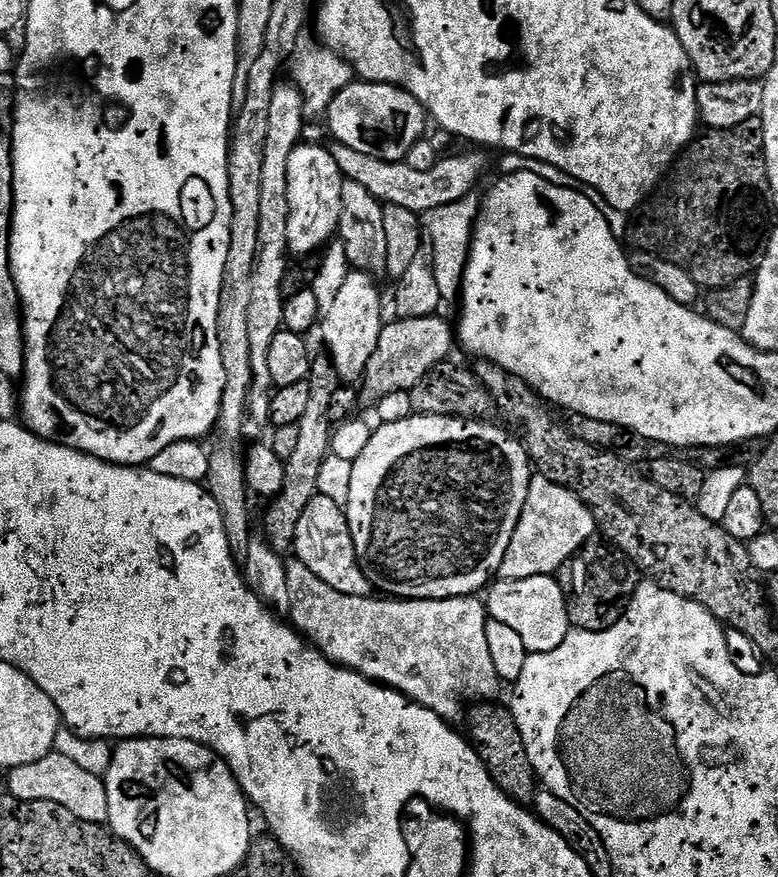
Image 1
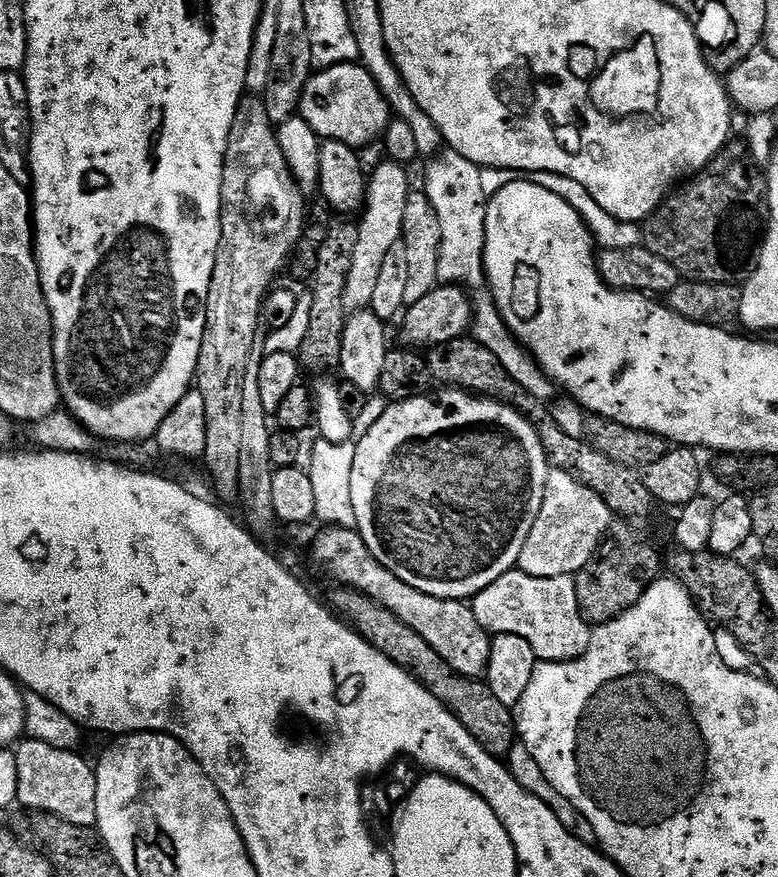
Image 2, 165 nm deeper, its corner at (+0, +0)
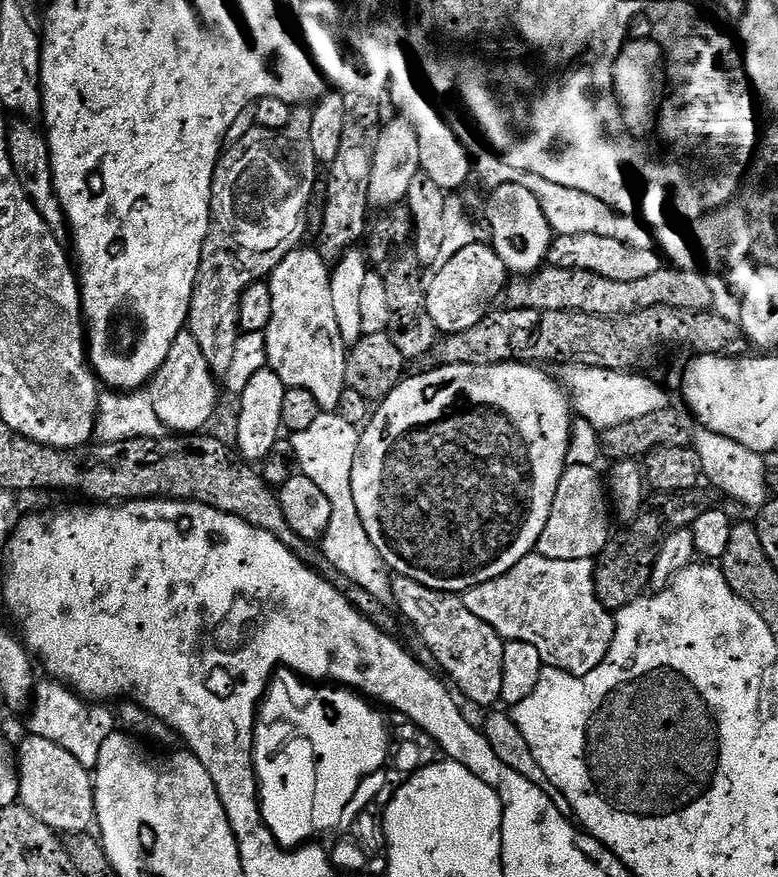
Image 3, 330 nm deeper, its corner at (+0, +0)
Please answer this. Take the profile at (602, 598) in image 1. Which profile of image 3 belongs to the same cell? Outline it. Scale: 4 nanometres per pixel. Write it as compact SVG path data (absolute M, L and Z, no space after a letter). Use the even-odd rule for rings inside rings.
M653 510L645 511L627 525L621 536L613 535L608 545L600 551L594 563L596 566L596 593L602 606L619 610L630 606L649 591L652 571L664 543L678 532L678 526L666 514Z

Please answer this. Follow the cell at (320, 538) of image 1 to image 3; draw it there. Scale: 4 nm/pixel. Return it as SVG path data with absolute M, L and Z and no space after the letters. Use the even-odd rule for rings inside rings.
M393 575L391 581L391 603L396 604L395 611L400 611L416 627L416 632L420 635L419 643L428 648L430 654L434 654L439 671L451 681L454 688L456 683L455 691L485 710L499 705L505 640L490 626L486 626L482 618L474 618L474 614L466 610L459 595L430 590L422 586L422 582L414 582L414 578L405 576Z

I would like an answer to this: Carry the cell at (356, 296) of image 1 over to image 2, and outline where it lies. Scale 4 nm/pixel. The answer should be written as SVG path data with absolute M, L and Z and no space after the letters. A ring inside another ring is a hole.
M383 163L373 172L371 169L368 180L366 207L362 212L364 221L359 221L358 246L354 246L354 266L350 266L350 278L346 278L344 306L348 310L364 310L371 305L378 274L382 271L382 262L386 254L390 254L390 246L401 243L404 235L402 222L406 210L406 198L410 191L409 169L402 164Z

